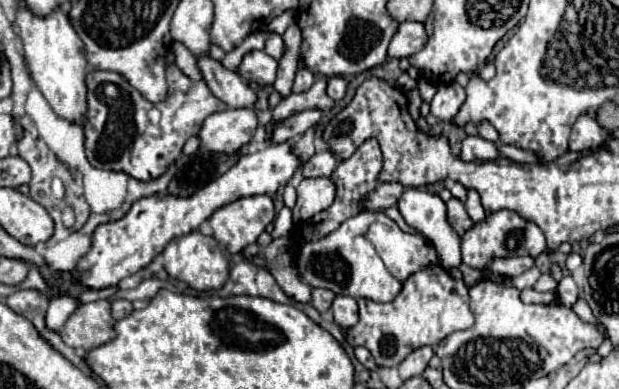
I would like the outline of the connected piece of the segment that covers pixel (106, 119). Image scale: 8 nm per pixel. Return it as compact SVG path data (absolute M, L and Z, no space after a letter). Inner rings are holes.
M177 65L167 67L167 99L153 105L161 111L159 125L151 125L147 119L147 111L151 103L121 75L113 71L93 71L87 75L87 123L85 123L85 153L93 167L125 171L127 175L139 181L153 181L167 171L167 167L181 155L185 141L201 129L205 117L217 111L225 111L227 105L217 99L205 81L191 81L187 75L179 71ZM113 83L125 95L119 99L111 99L105 95L105 85Z

